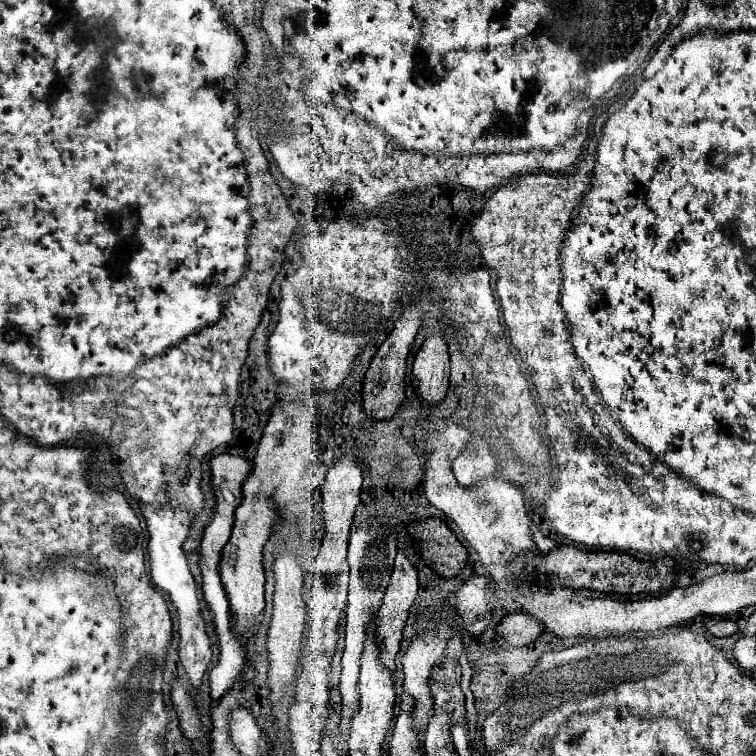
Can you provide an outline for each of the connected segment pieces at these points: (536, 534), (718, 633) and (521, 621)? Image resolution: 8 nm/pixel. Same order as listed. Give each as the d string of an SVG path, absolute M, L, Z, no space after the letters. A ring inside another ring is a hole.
M532 525L530 529L532 529L532 541L538 545L538 549L540 549L540 553L542 553L542 555L548 555L552 549L556 549L556 547L558 547L558 543L556 543L556 541L552 541L552 539L548 539L546 535L542 535L542 533L540 533L540 529L538 529L536 525Z
M706 617L704 627L714 637L730 637L738 631L738 623L734 619L726 619L726 617Z
M512 613L502 619L496 633L502 637L504 647L524 647L534 643L544 633L544 623L528 613Z

